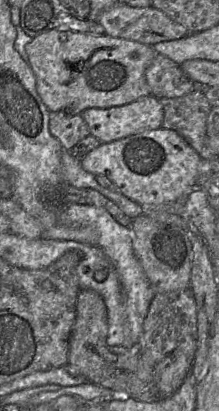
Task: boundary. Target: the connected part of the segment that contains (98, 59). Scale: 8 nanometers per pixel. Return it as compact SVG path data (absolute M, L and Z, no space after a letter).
M59 29L33 37L25 50L43 103L50 112L69 114L81 114L89 108L122 106L149 96L145 72L158 54L152 46L139 42Z

